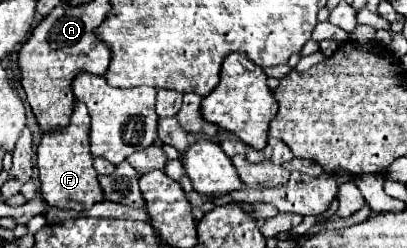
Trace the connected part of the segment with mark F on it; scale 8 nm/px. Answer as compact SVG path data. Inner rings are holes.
M75 103L69 127L55 133L45 133L39 143L37 169L41 181L41 197L51 207L83 213L89 211L95 203L105 201L97 173L93 169L93 157L89 153L89 121L91 117L87 107Z

